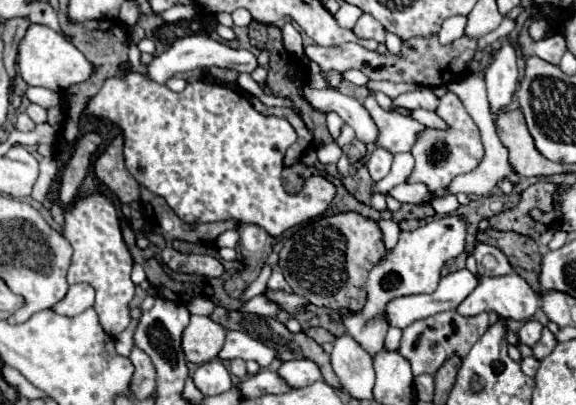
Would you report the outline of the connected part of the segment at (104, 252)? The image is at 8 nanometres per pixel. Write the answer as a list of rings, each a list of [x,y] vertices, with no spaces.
[[[99,193],[75,201],[69,209],[65,209],[63,235],[73,247],[73,259],[67,273],[67,281],[71,285],[89,283],[95,289],[95,311],[103,329],[113,337],[119,335],[131,321],[129,301],[135,295],[135,285],[129,277],[133,259],[121,237],[119,217],[113,203]]]

